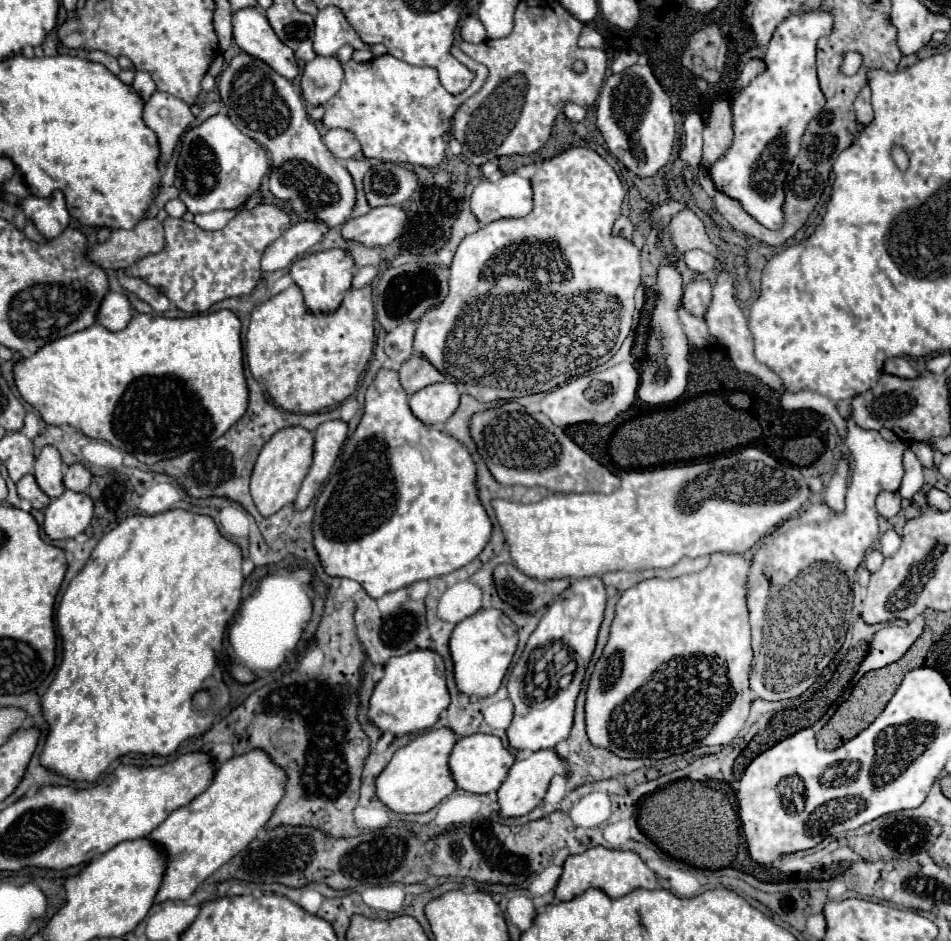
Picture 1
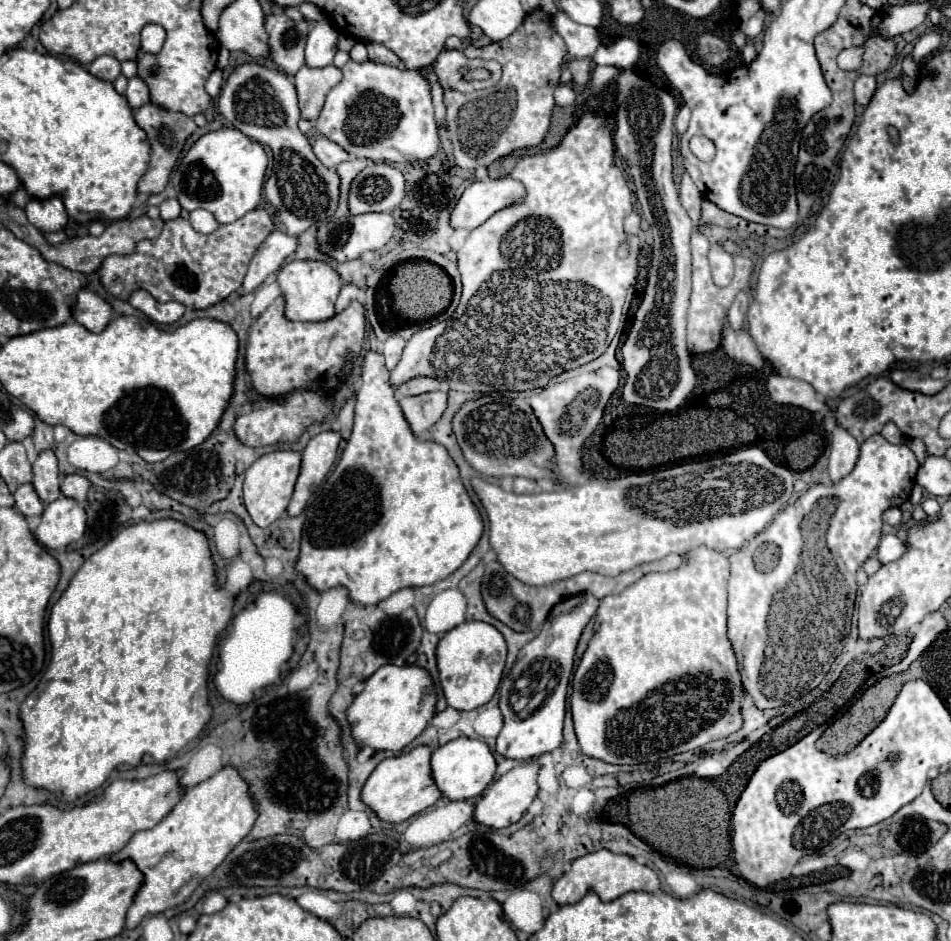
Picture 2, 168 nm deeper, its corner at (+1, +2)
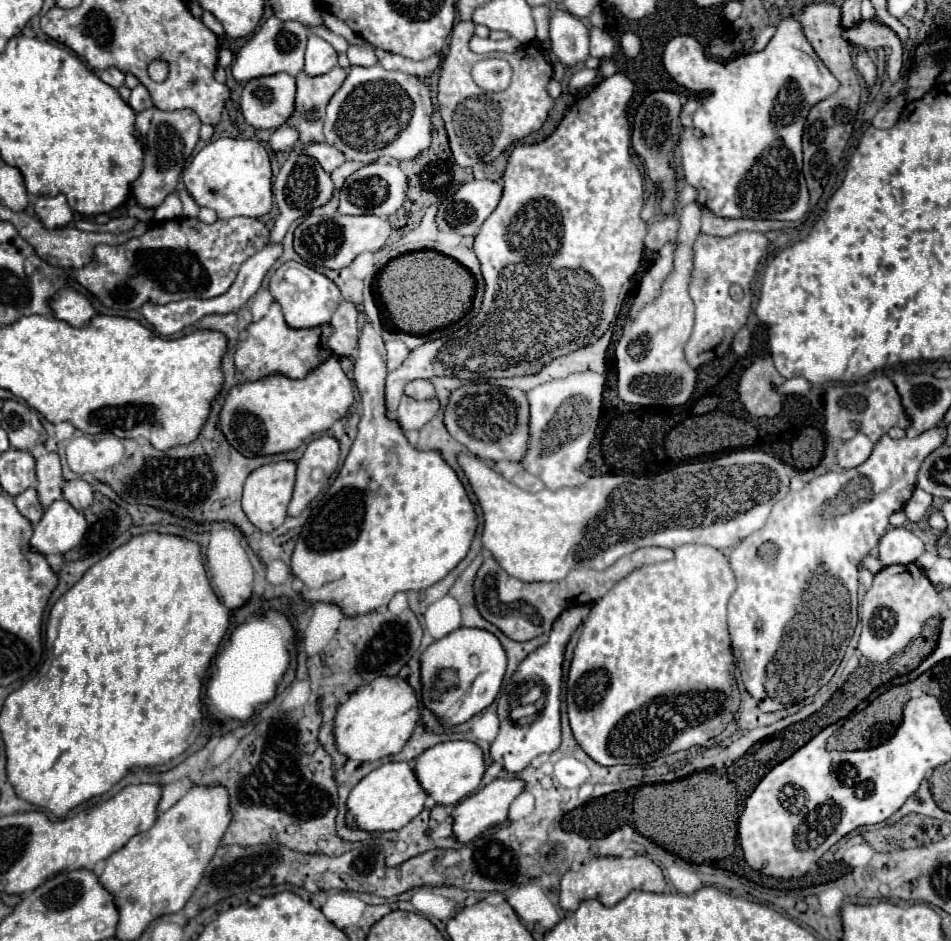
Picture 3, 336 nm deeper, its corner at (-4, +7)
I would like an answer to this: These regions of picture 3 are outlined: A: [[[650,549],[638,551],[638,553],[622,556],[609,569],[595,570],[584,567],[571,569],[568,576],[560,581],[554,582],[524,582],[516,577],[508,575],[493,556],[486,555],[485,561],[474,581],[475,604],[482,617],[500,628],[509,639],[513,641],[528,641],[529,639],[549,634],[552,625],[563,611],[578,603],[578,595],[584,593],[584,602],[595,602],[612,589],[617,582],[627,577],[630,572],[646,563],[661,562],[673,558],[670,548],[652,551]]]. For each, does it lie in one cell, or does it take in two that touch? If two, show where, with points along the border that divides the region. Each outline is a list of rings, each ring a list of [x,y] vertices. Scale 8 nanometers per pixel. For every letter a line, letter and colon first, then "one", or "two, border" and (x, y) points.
A: one

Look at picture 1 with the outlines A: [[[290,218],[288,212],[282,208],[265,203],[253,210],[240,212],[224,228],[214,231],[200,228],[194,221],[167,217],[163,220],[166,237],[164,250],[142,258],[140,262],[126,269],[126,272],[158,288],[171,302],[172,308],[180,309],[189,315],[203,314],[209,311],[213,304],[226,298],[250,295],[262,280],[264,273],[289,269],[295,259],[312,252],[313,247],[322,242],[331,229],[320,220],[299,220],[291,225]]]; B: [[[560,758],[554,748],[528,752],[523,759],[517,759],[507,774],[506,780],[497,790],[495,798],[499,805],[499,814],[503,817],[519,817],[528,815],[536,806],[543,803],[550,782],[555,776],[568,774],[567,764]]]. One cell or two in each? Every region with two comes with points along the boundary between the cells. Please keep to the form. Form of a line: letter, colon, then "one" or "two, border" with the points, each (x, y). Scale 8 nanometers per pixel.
A: two, border (290, 224), (263, 252), (260, 260), (260, 267), (263, 273)
B: one

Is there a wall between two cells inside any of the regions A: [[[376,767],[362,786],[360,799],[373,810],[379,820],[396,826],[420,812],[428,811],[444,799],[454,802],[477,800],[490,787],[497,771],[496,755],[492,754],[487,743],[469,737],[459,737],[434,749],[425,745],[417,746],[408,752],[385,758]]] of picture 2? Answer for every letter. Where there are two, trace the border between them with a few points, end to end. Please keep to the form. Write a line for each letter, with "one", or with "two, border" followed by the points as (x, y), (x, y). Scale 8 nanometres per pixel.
A: two, border (432, 749), (429, 758), (430, 775), (442, 799)

